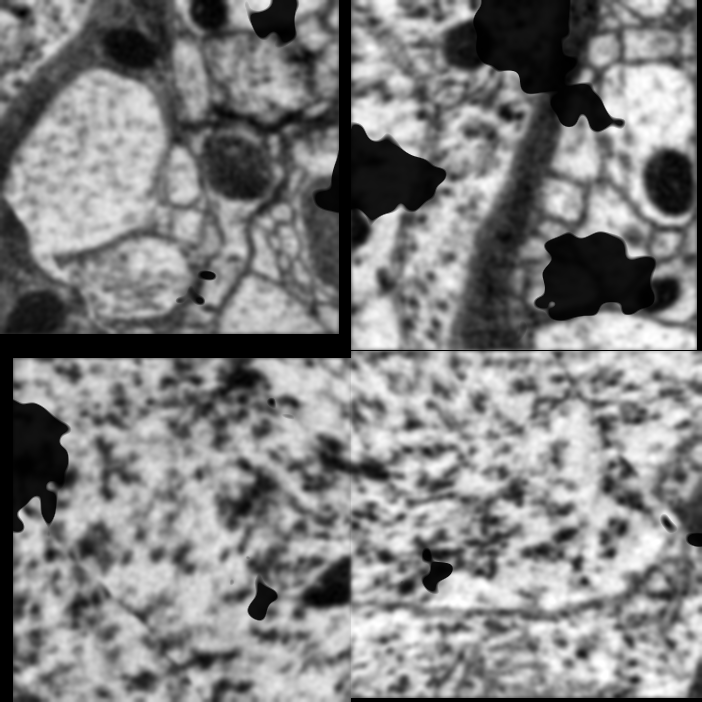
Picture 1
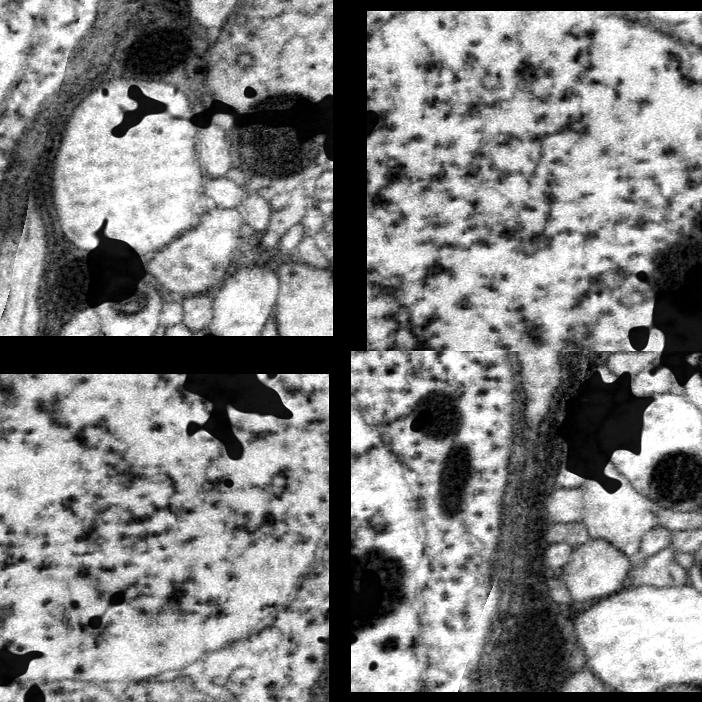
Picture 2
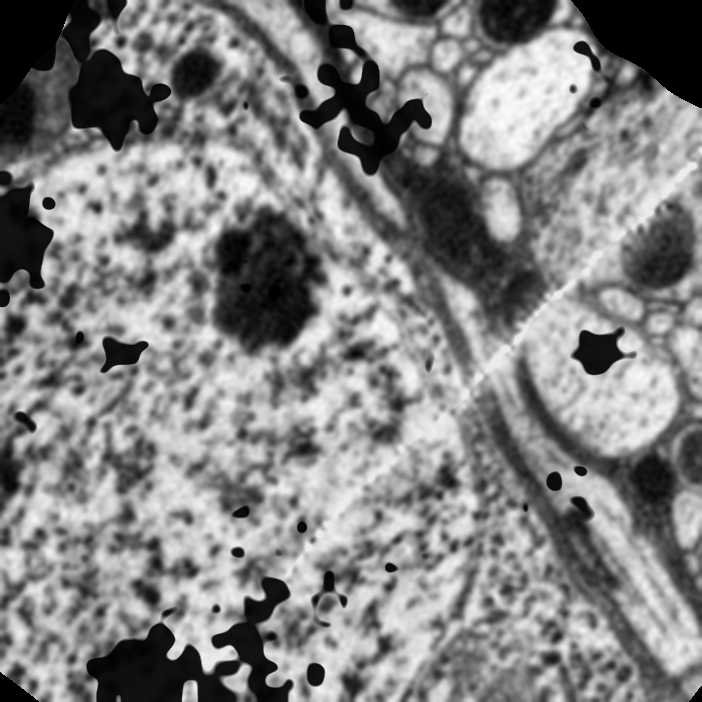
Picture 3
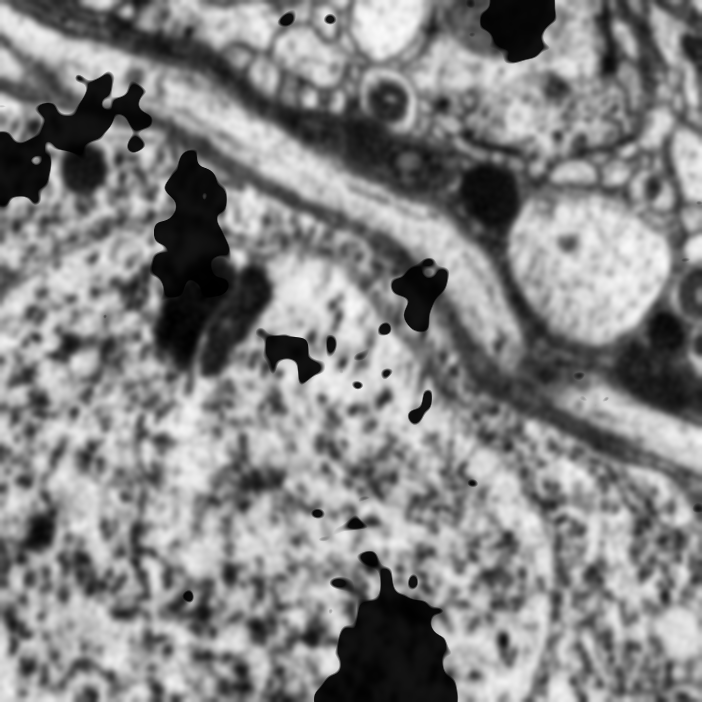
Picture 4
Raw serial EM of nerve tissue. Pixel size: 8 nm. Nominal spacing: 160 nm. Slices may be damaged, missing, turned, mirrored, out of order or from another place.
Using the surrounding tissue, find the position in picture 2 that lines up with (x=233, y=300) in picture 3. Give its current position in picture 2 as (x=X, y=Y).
(x=678, y=245)

